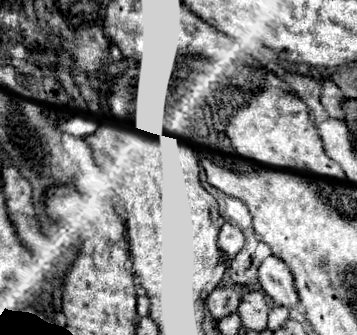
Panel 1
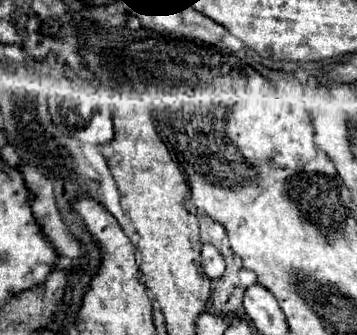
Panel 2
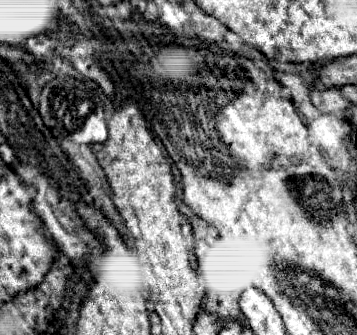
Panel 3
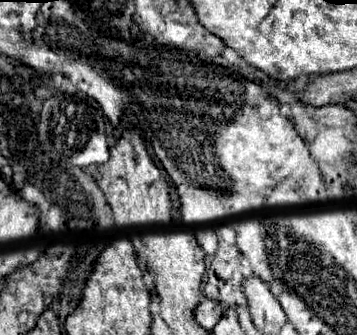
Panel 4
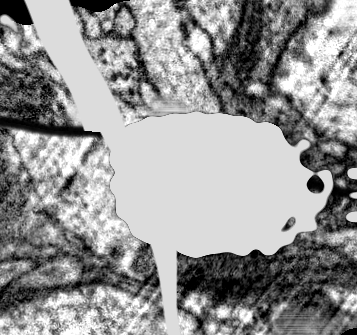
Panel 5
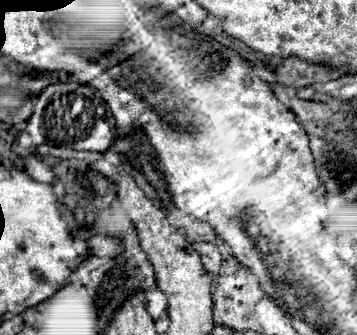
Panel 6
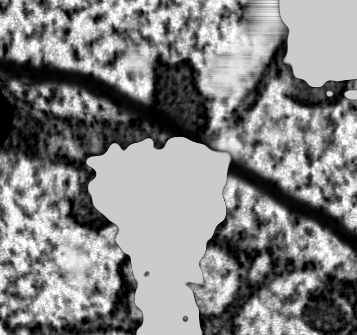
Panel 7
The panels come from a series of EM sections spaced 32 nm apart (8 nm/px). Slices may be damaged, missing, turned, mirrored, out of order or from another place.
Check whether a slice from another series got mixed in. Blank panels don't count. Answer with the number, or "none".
7

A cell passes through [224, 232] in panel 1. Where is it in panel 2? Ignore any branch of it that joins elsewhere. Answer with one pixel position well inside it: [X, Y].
[214, 264]

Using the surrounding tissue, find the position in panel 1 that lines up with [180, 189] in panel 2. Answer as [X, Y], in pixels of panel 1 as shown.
[191, 166]

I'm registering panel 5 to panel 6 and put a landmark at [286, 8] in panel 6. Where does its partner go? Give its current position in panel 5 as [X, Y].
[90, 334]

